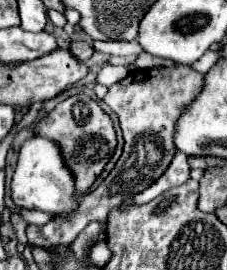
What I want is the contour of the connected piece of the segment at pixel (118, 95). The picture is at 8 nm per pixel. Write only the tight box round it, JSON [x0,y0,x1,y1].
[27,65,205,247]

